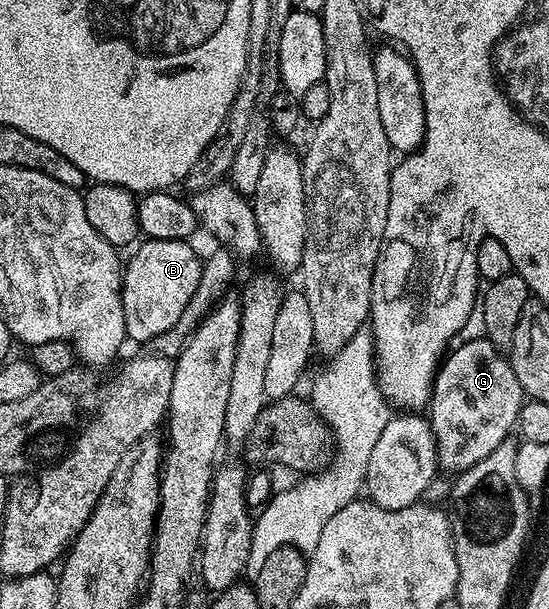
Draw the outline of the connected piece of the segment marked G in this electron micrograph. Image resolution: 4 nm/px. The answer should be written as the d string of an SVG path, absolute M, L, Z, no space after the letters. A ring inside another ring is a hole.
M486 337L459 343L456 348L440 362L429 404L439 467L450 473L468 471L477 461L485 461L497 445L508 442L507 434L516 430L525 402L521 381L513 373L510 358Z

